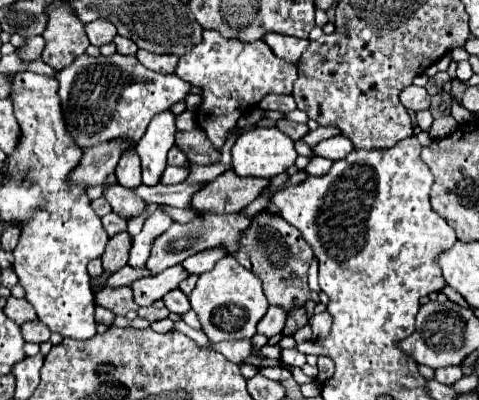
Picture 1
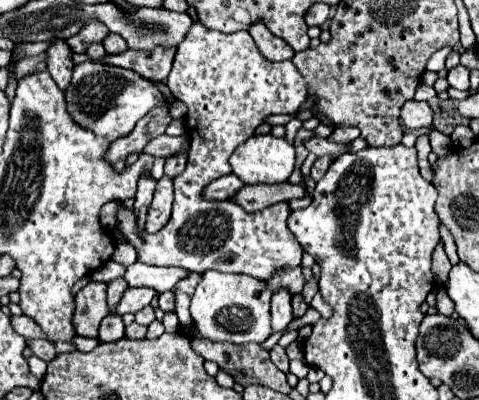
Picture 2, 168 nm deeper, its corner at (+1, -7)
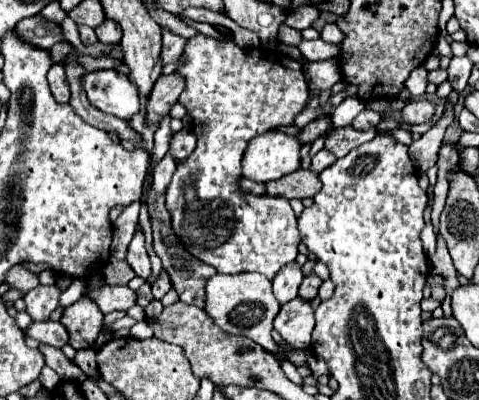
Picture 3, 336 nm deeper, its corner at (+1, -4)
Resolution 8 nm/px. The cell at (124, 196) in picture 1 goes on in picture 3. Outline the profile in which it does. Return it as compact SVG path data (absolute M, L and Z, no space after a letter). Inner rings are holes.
M197 33L189 37L183 51L183 61L175 73L185 79L185 91L179 95L179 103L191 115L191 129L197 137L195 151L173 173L173 181L167 191L167 211L171 225L181 245L199 261L213 265L217 273L235 275L241 271L257 271L267 279L273 279L277 271L297 257L299 231L297 217L287 199L249 195L237 189L237 177L241 177L241 157L249 139L271 131L281 125L291 125L295 115L305 107L309 89L303 77L303 65L271 49L241 49L233 35L223 35L223 41Z

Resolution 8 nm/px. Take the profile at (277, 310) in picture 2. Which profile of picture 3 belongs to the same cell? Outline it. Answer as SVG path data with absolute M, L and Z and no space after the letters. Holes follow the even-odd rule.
M297 263L285 265L285 269L281 269L273 279L273 295L275 295L275 299L281 305L293 301L297 297L297 289L299 289L301 281L303 281L301 267Z

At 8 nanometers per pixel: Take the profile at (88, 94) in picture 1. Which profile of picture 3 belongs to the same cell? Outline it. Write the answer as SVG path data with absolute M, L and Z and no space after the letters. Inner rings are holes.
M115 69L93 71L85 73L81 83L91 105L103 113L129 121L141 109L139 87L125 73Z

